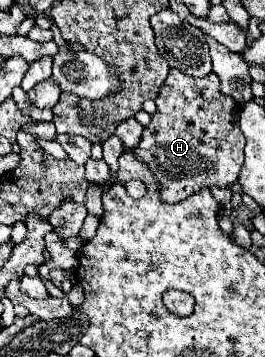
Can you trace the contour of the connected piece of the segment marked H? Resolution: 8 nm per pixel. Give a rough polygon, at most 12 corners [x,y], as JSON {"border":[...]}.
{"border":[[171,69],[136,147],[162,201],[238,179],[242,105]]}

